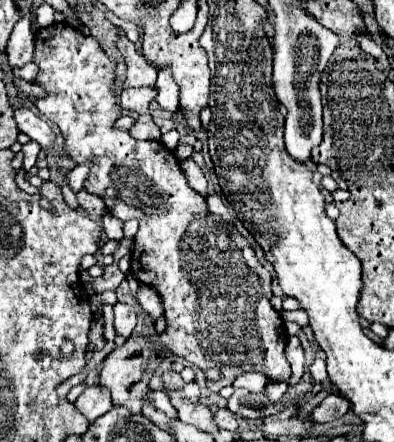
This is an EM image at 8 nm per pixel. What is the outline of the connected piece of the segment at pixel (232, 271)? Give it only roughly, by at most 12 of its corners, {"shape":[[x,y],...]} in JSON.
{"shape":[[36,33],[32,101],[114,217],[160,341],[218,393],[288,381],[270,271],[160,141],[114,129],[116,63]]}

